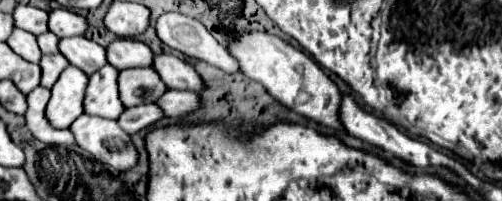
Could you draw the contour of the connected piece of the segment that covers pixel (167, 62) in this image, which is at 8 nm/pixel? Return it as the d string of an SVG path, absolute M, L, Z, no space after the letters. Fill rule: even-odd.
M155 55L153 69L157 69L157 73L161 75L161 79L169 89L179 89L179 91L189 89L199 93L205 87L195 67L175 55Z

